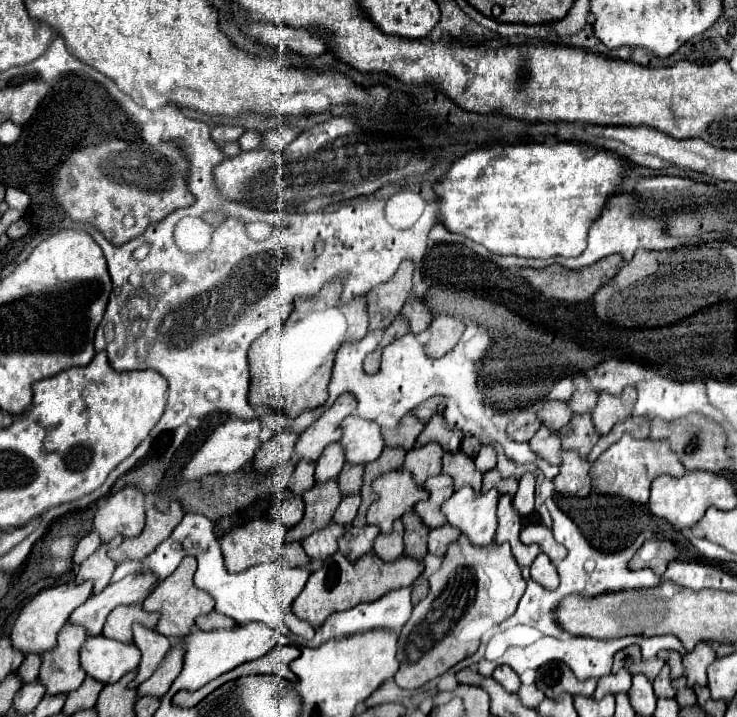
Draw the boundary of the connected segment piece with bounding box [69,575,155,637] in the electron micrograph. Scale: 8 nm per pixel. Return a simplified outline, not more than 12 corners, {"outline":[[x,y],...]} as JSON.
{"outline":[[129,575],[69,615],[97,637],[115,607],[145,599],[155,579]]}

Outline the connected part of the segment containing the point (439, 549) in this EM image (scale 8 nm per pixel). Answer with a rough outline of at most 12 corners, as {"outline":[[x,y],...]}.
{"outline":[[447,523],[429,533],[429,553],[443,555],[445,547],[459,537]]}

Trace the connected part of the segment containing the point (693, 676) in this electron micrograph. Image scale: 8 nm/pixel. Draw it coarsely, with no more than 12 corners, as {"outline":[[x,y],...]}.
{"outline":[[697,645],[683,657],[687,685],[707,685],[713,645]]}

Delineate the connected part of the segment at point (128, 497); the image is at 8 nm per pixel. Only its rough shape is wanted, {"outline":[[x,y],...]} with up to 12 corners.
{"outline":[[137,487],[101,501],[93,531],[107,543],[137,537],[145,501]]}

